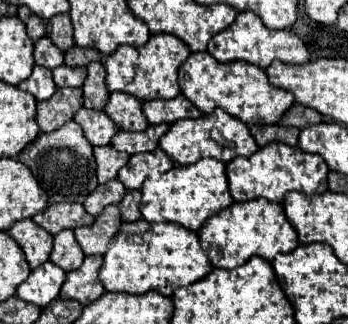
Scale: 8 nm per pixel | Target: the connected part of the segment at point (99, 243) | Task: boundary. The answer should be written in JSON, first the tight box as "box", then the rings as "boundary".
{"box":[76,206,122,254],"boundary":[[[106,206],[94,220],[94,224],[90,226],[82,226],[76,228],[76,240],[82,248],[82,252],[88,254],[104,254],[106,246],[110,242],[110,238],[118,232],[122,220],[120,220],[120,212],[118,206]]]}

